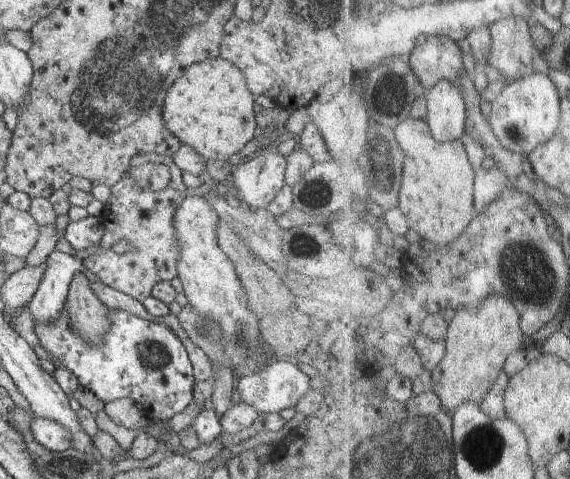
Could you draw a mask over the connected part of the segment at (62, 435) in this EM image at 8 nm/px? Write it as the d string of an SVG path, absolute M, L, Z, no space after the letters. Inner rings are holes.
M33 415L30 429L32 429L34 439L49 451L64 452L72 445L72 435L68 433L68 429L64 429L60 423L52 419Z

